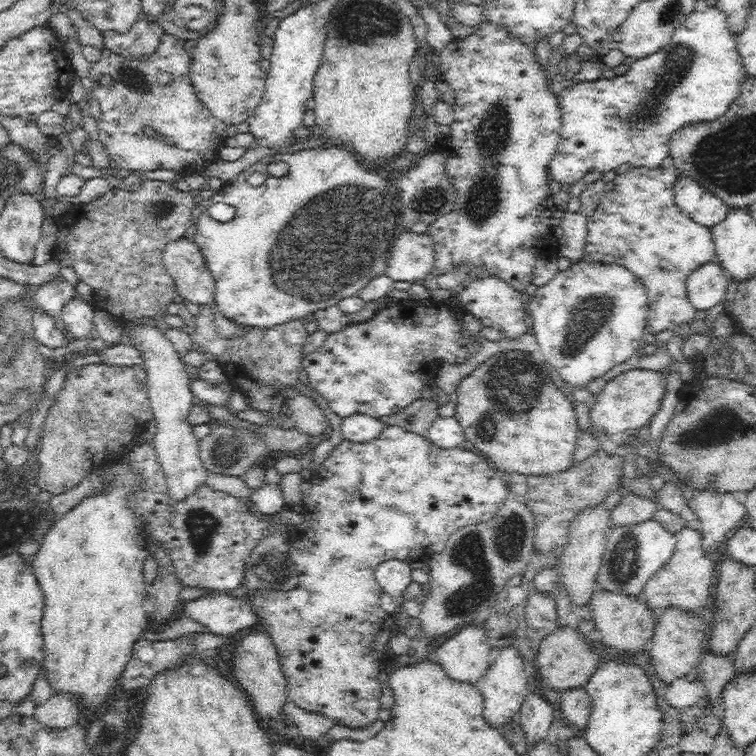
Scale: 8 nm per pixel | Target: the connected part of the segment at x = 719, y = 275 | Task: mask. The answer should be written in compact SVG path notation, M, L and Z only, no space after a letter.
M716 257L696 267L687 278L690 301L696 310L708 310L725 300L730 271Z

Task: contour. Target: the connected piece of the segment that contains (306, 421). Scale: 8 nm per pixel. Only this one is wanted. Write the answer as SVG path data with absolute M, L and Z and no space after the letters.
M292 391L291 395L285 398L285 404L292 409L292 419L298 425L298 429L310 431L315 436L322 434L330 426L328 417L311 396L304 396Z

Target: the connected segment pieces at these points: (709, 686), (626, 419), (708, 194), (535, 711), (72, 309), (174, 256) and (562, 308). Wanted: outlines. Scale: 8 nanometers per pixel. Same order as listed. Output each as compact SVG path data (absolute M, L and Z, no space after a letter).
M705 649L702 658L700 658L700 674L706 681L706 690L709 698L714 702L721 698L722 691L727 682L734 678L738 671L734 665L734 652L716 653L711 649Z
M634 368L608 381L596 396L596 402L591 404L590 418L593 426L611 434L629 428L639 429L649 424L650 420L660 412L662 401L668 392L666 377L662 374L663 372L658 370Z
M680 172L675 176L673 195L678 208L695 222L712 227L722 222L729 206L697 179Z
M537 689L528 690L520 706L518 718L528 744L544 739L553 722L554 706Z
M75 296L62 307L58 317L61 326L65 327L72 338L80 338L93 333L93 309L90 303Z
M182 238L167 245L162 261L166 275L174 282L182 300L199 306L215 306L214 277L205 267L193 240Z
M583 257L574 260L568 268L558 269L546 285L538 286L524 307L530 332L539 344L539 356L572 386L586 386L593 378L603 376L629 360L637 348L645 345L644 333L650 310L647 287L632 270L614 262L595 262Z

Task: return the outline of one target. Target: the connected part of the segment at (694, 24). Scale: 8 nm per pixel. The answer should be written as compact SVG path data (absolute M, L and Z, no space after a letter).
M716 5L708 6L706 10L693 10L682 21L682 24L674 30L674 34L669 43L666 43L660 50L649 54L647 57L637 59L630 65L630 69L625 74L618 75L612 79L599 78L594 81L577 81L576 84L568 86L558 94L562 113L561 137L557 144L554 156L548 161L547 173L550 180L558 182L561 186L574 186L578 184L588 172L605 172L618 168L622 163L629 163L636 166L656 167L669 159L669 134L672 134L679 126L692 121L712 120L722 114L727 106L740 94L742 81L747 76L746 65L742 55L738 52L737 38L738 32L730 29L726 13Z

